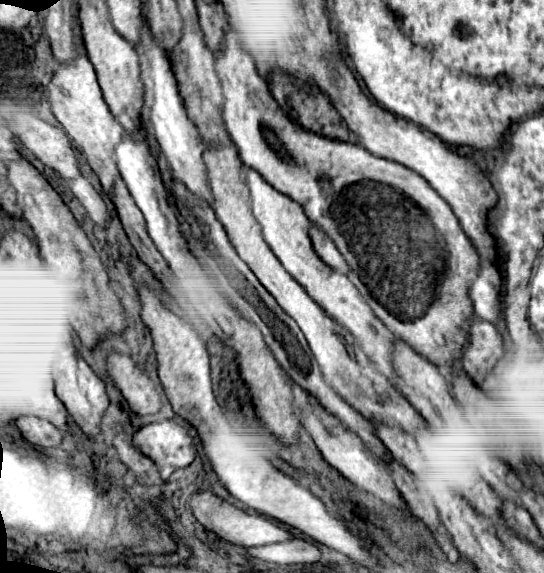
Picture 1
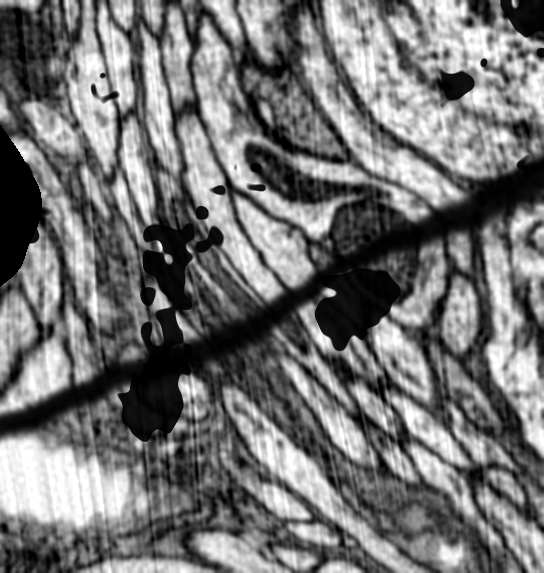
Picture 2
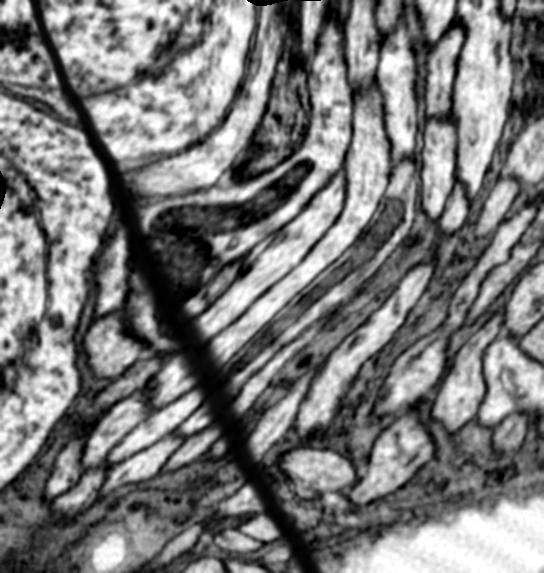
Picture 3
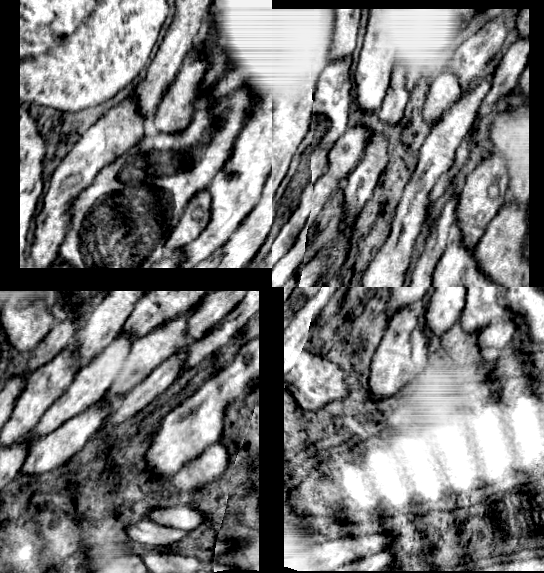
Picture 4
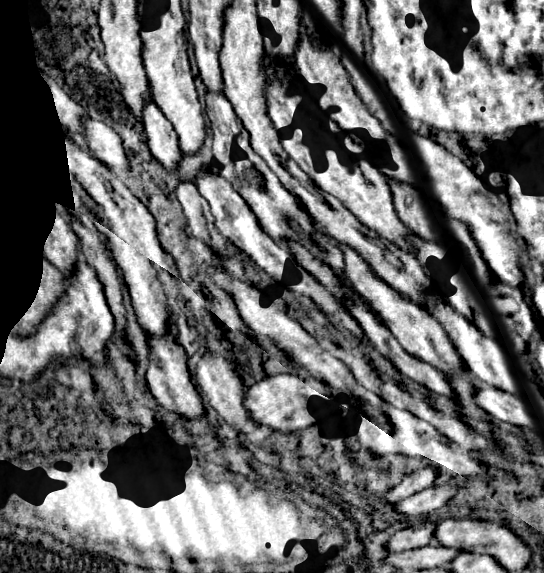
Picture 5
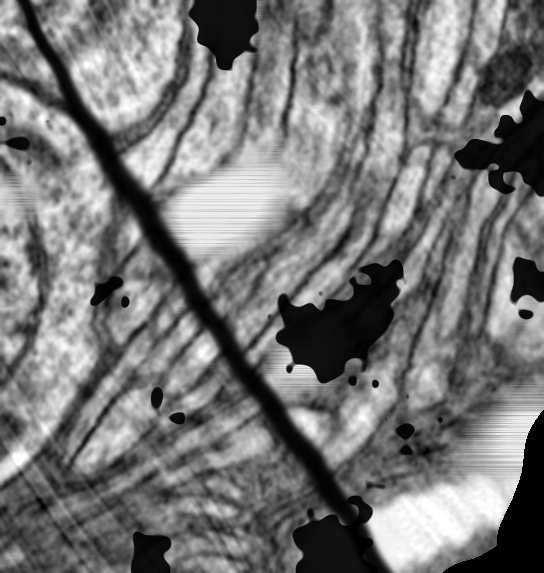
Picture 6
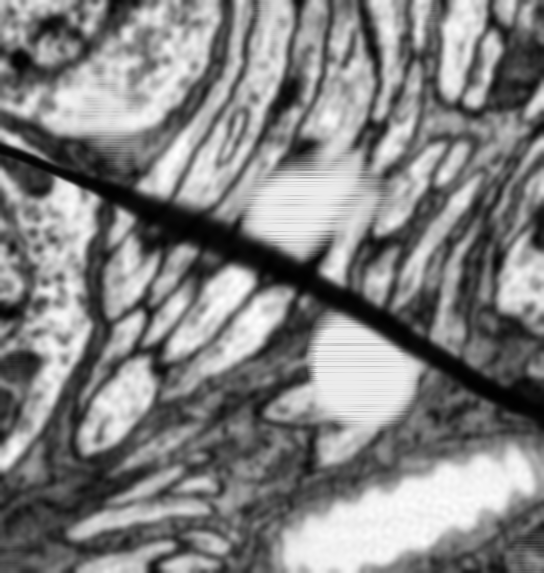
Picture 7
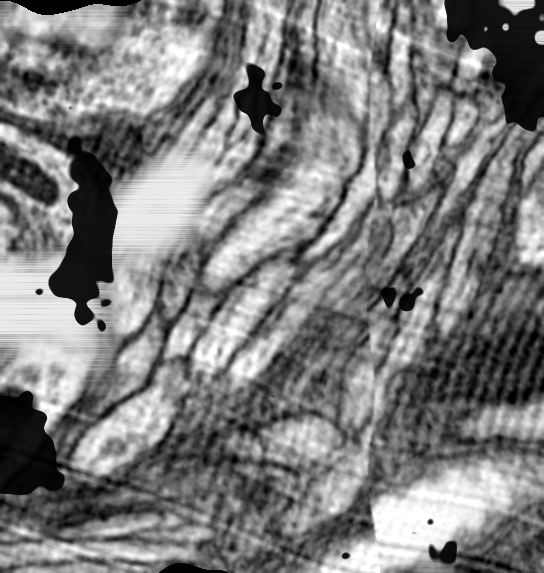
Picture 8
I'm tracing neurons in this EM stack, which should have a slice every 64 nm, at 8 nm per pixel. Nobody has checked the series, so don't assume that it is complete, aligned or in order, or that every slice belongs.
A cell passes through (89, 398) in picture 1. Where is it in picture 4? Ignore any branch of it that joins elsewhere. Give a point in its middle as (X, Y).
(445, 308)

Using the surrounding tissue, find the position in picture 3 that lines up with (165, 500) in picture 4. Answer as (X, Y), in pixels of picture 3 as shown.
(238, 506)

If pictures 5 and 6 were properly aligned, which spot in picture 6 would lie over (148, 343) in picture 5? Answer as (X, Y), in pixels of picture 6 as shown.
(441, 368)

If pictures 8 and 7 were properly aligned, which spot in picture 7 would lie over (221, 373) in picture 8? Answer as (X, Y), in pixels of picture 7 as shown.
(208, 344)

